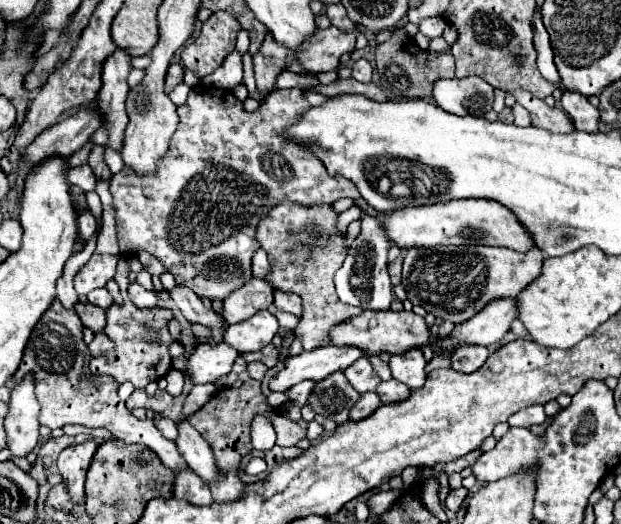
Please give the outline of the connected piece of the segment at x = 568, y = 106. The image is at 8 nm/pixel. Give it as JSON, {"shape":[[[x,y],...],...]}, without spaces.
{"shape":[[[564,90],[562,92],[562,108],[564,112],[570,116],[572,124],[576,130],[584,130],[584,132],[598,132],[598,108],[594,108],[586,96],[582,94],[574,94]]]}

